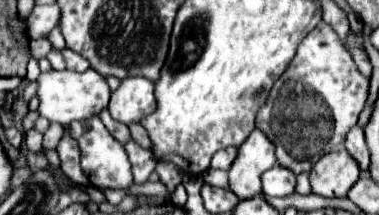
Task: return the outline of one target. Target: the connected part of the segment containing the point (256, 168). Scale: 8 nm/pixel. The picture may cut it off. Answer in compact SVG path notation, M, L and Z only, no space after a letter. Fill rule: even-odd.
M256 128L238 148L238 156L230 168L230 190L240 198L252 198L262 192L260 176L276 166L272 142Z

